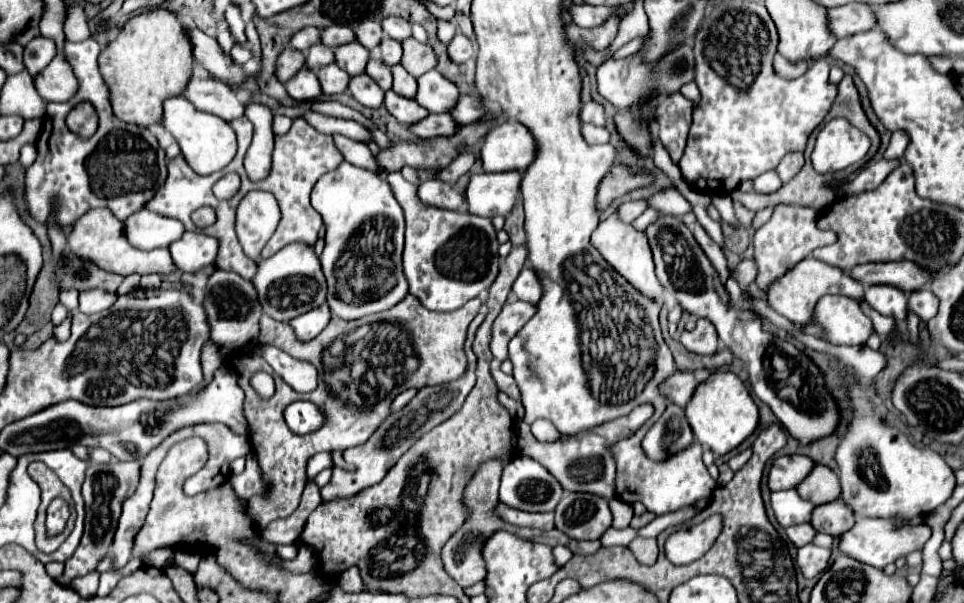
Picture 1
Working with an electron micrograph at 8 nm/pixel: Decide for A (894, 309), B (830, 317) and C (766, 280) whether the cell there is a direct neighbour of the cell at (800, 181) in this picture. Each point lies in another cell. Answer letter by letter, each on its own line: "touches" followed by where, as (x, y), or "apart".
A: apart
B: apart
C: touches (797, 205)

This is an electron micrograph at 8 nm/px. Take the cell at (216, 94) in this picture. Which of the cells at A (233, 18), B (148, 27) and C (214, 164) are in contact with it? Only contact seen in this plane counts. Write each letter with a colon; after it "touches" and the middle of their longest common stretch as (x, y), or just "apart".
A: apart
B: touches (187, 86)
C: touches (205, 111)

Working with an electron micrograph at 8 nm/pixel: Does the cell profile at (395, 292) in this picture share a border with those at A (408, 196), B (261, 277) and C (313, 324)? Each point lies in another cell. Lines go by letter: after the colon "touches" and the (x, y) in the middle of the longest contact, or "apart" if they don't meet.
A: touches (404, 229)
B: touches (325, 278)
C: touches (329, 308)

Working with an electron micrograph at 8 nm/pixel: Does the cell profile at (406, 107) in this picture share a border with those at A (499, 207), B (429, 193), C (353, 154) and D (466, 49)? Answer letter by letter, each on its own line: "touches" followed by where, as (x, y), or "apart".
A: apart
B: apart
C: apart
D: apart

